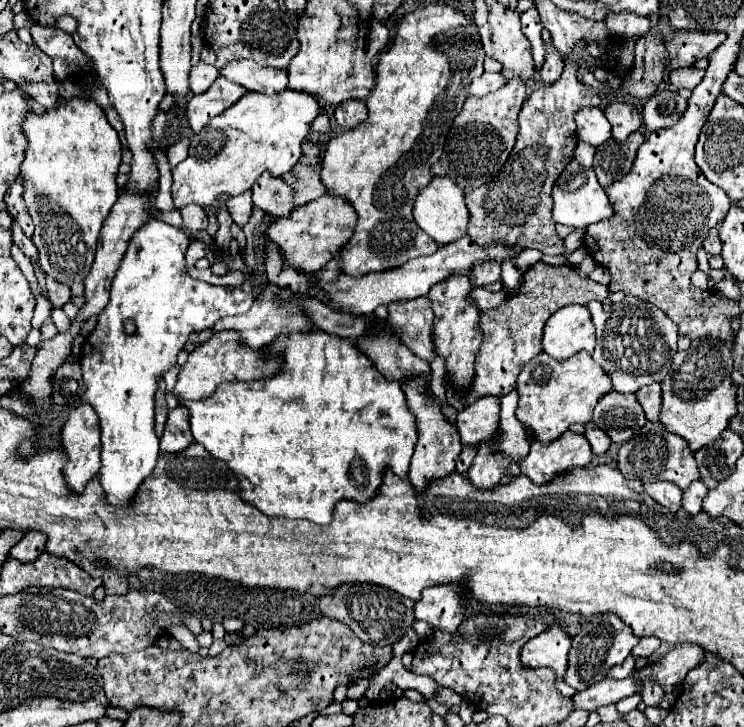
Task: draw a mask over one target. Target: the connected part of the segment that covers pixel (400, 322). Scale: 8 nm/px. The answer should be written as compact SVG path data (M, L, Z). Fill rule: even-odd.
M416 297L408 301L394 301L388 305L388 325L396 331L396 335L408 345L408 349L424 359L426 363L432 363L436 359L436 347L434 347L434 313L430 307L428 297Z

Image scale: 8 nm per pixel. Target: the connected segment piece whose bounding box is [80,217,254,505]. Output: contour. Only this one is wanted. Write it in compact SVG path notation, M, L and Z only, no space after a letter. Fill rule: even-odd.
M156 217L148 219L132 235L128 249L122 257L120 269L112 279L110 301L98 315L96 329L88 335L82 347L80 367L86 383L84 401L88 401L96 409L100 417L100 429L102 429L102 467L98 475L100 475L102 489L112 505L114 503L128 505L140 481L144 481L144 477L148 477L156 465L158 437L154 433L154 393L158 391L158 383L162 381L162 375L168 369L176 367L176 355L188 341L188 335L192 331L214 327L214 323L222 317L246 313L254 303L252 293L244 293L240 289L234 289L232 293L228 293L224 287L216 287L216 285L208 285L204 281L192 279L186 273L188 245L190 245L190 239L180 229ZM126 319L134 319L134 325L136 325L134 333L124 331Z

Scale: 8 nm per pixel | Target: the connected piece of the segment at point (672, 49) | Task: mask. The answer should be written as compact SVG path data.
M660 19L658 29L664 35L664 43L670 53L668 71L694 65L702 57L710 57L726 39L724 31L720 33L672 33L672 29L664 25L664 19Z

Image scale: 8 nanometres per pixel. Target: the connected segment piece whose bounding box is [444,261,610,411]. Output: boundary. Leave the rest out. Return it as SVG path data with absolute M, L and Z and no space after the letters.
M538 261L534 267L530 267L524 273L522 279L524 283L516 291L516 295L508 295L504 305L482 313L484 341L480 345L480 351L475 360L474 381L466 387L466 391L460 393L448 379L444 379L446 401L456 411L462 411L466 405L478 401L480 397L486 397L486 395L502 397L516 387L516 377L522 371L522 367L530 359L534 359L538 353L542 353L542 343L540 343L542 329L552 313L566 307L568 303L588 305L588 301L592 299L604 301L610 295L608 285L596 283L592 279L580 279L576 271L568 265L552 267L552 265Z

